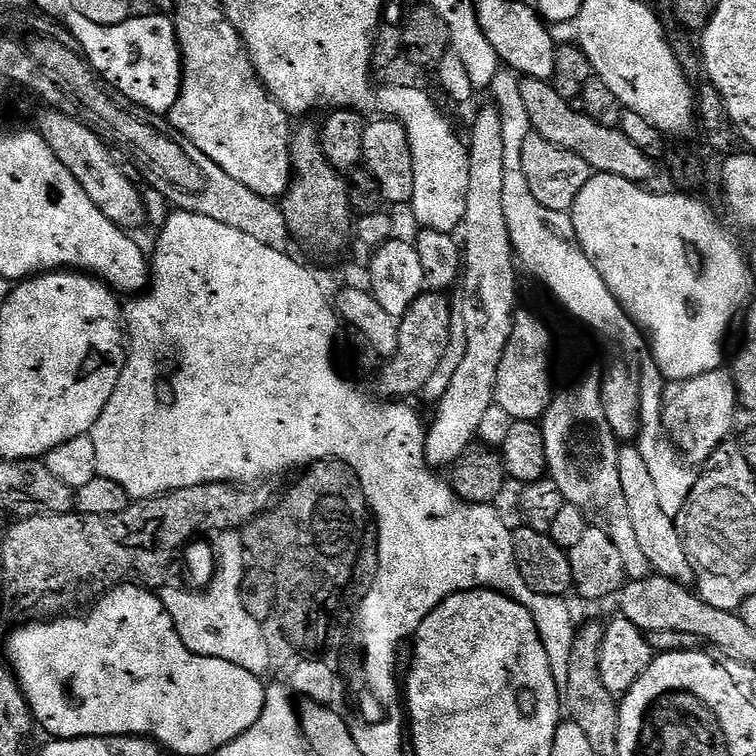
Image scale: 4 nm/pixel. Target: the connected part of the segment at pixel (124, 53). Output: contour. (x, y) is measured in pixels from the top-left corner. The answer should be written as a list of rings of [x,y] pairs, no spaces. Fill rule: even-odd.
[[[136,14],[114,26],[98,26],[98,22],[92,22],[92,52],[86,59],[109,85],[116,84],[115,91],[129,105],[148,114],[167,114],[180,97],[184,65],[180,58],[180,43],[176,40],[175,23],[167,15],[151,15]]]

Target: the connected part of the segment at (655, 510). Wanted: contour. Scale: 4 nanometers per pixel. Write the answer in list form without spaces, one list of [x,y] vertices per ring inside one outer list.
[[[639,458],[633,462],[634,465],[622,460],[619,464],[619,476],[622,478],[622,492],[626,497],[626,506],[629,507],[630,522],[633,523],[634,534],[637,535],[641,549],[657,575],[674,580],[676,583],[688,584],[692,578],[695,579],[696,572],[681,541],[675,519],[672,519],[661,509],[655,483],[644,462]]]

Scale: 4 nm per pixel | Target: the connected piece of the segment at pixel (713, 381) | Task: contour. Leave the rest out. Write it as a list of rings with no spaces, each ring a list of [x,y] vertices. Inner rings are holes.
[[[731,371],[707,372],[693,380],[685,380],[672,396],[672,401],[662,408],[665,430],[673,441],[688,440],[688,452],[696,460],[711,461],[716,449],[729,439],[732,423],[736,420],[736,387]]]

